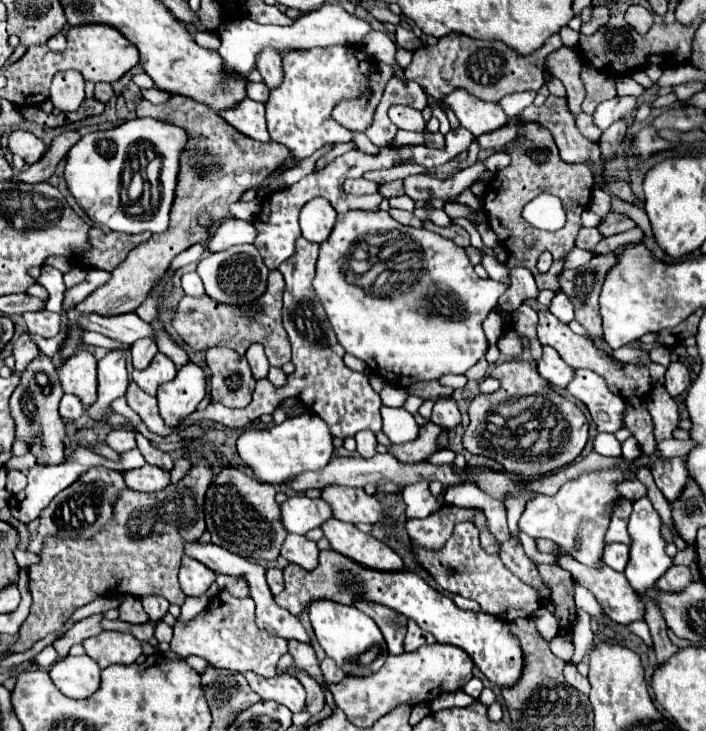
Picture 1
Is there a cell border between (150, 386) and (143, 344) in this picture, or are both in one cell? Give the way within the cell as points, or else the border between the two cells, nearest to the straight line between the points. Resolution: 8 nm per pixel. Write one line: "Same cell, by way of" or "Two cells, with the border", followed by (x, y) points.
Two cells, with the border (134, 370), (147, 369), (150, 366), (152, 359), (154, 359), (154, 357), (159, 352)

